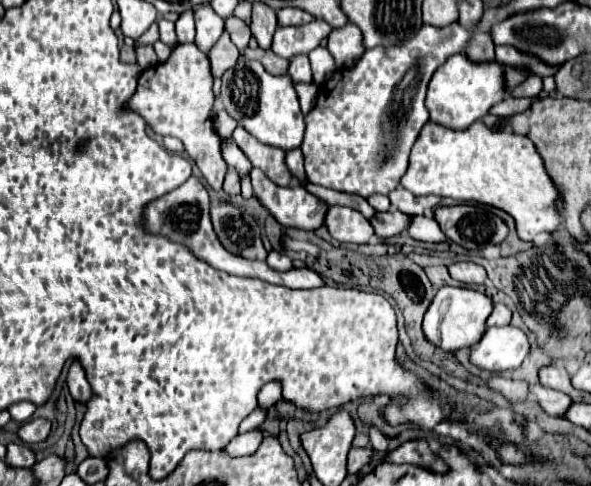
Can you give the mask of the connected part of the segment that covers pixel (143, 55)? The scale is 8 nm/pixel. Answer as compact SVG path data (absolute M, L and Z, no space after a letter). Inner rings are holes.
M152 45L138 47L138 49L136 49L136 55L138 55L138 65L140 65L142 69L152 67L152 65L156 65L156 63L158 63L158 57L156 57L156 53L154 53Z

